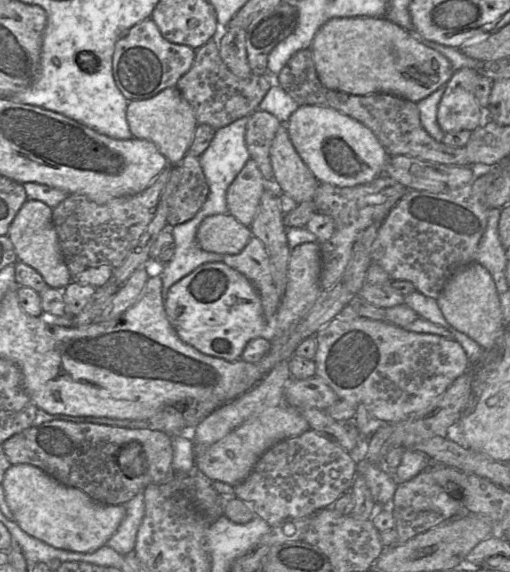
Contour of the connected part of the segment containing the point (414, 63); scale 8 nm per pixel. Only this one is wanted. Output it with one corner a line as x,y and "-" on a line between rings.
352,17
352,18
332,18
328,20
316,33
312,45
310,47
316,72
320,82
328,89
344,92
353,95
369,95
376,93
387,93
399,96
412,102
419,102
428,97
430,94
438,90
442,86
446,86
455,73
450,61
438,51
422,44
411,35
406,29
391,22
385,17

